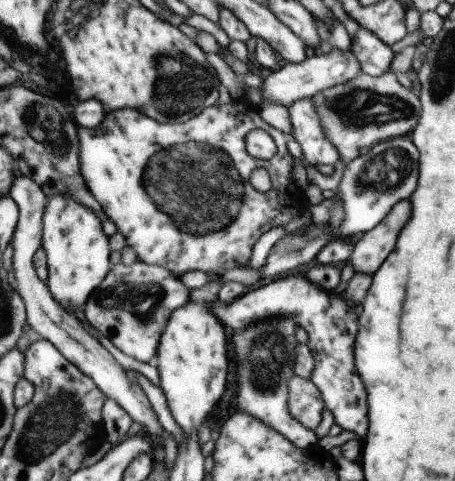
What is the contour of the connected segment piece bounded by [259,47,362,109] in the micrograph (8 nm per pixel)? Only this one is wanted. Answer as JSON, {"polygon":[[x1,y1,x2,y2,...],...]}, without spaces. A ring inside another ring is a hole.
{"polygon":[[333,47,328,54,317,53,308,57,304,62,288,63,284,67,273,70,268,74,259,88,264,96,264,102,274,105,282,105,288,109,288,106,294,104,294,100,302,98,312,99,314,94,330,87,336,87,338,84,349,82,356,78,362,72,360,62,352,50,342,52,340,48]]}

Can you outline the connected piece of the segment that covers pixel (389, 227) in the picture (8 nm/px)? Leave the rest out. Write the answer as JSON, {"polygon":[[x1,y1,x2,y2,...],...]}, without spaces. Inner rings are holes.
{"polygon":[[410,200,397,202,384,220,369,230,356,242,349,258,355,272,374,274,383,262,392,254,398,244,398,236,402,226,410,218]]}

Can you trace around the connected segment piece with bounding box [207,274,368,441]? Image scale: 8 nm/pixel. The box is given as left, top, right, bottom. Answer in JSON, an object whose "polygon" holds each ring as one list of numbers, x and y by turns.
{"polygon":[[296,274,278,278,269,284,264,284,256,290,248,289,232,304,218,304,218,301,207,304,212,314,229,326,231,330,242,330,248,324,272,318,292,318,300,328,308,334,308,343,314,356,314,370,310,380,322,395,324,406,330,410,334,422,348,432,354,432,362,441,368,430,366,418,366,384,355,366,355,345,359,336,359,313,361,305,348,302,343,294,324,290,312,284,305,275]]}

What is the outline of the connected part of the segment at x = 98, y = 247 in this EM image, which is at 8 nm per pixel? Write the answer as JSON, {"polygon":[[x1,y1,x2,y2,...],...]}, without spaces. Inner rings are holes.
{"polygon":[[56,194,46,199,42,228,42,248,47,253,48,280,46,286,66,312,82,308,99,288,110,270,110,238,102,232,100,218,74,198]]}

